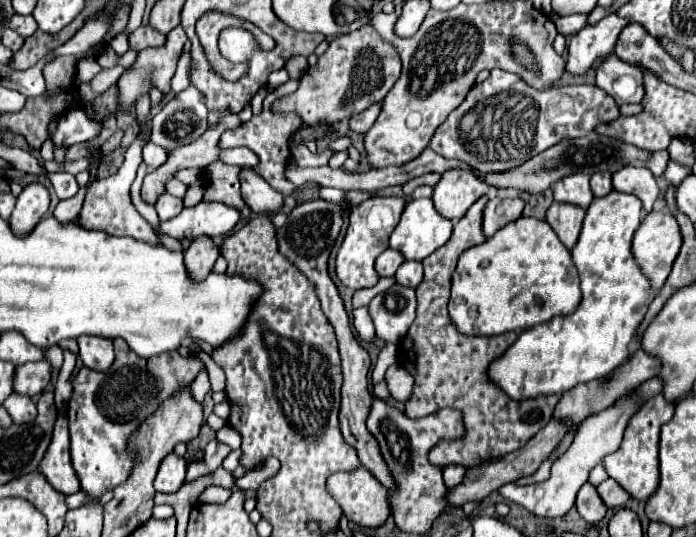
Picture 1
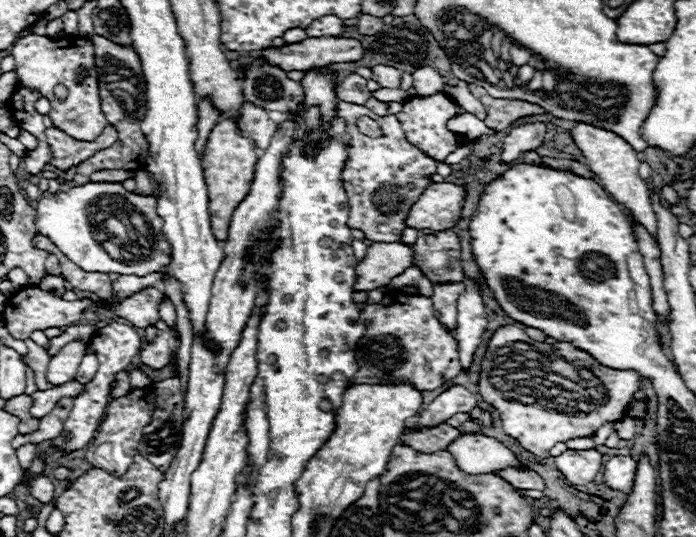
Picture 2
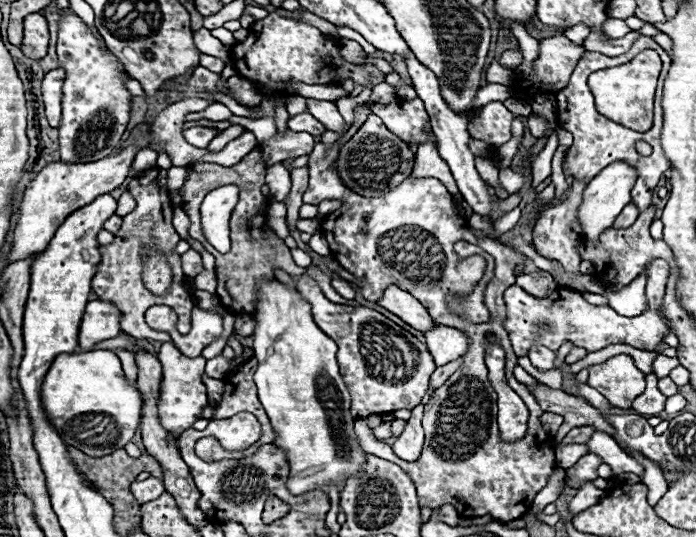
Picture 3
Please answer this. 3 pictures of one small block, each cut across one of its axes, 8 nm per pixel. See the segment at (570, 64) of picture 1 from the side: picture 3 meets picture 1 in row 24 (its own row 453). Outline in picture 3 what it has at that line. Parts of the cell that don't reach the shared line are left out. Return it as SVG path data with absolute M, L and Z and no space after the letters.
M594 432L592 438L586 442L588 446L588 452L596 454L602 458L604 464L608 464L612 468L612 474L614 476L620 476L620 474L626 474L626 472L632 472L632 474L642 474L642 466L630 458L618 444L612 436L604 434L604 432Z

